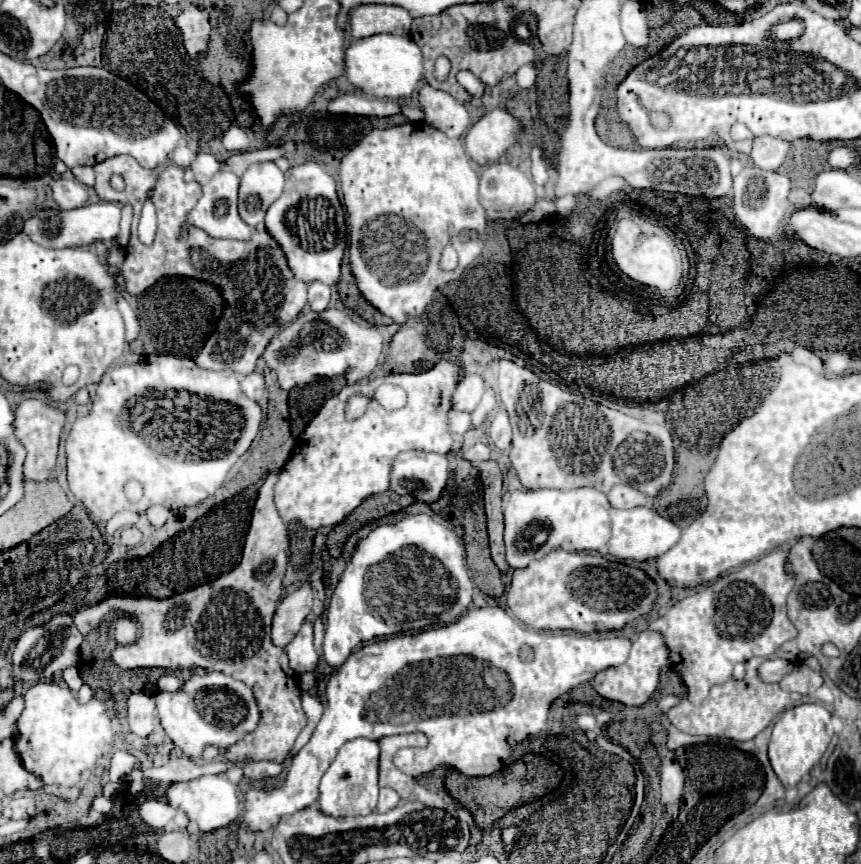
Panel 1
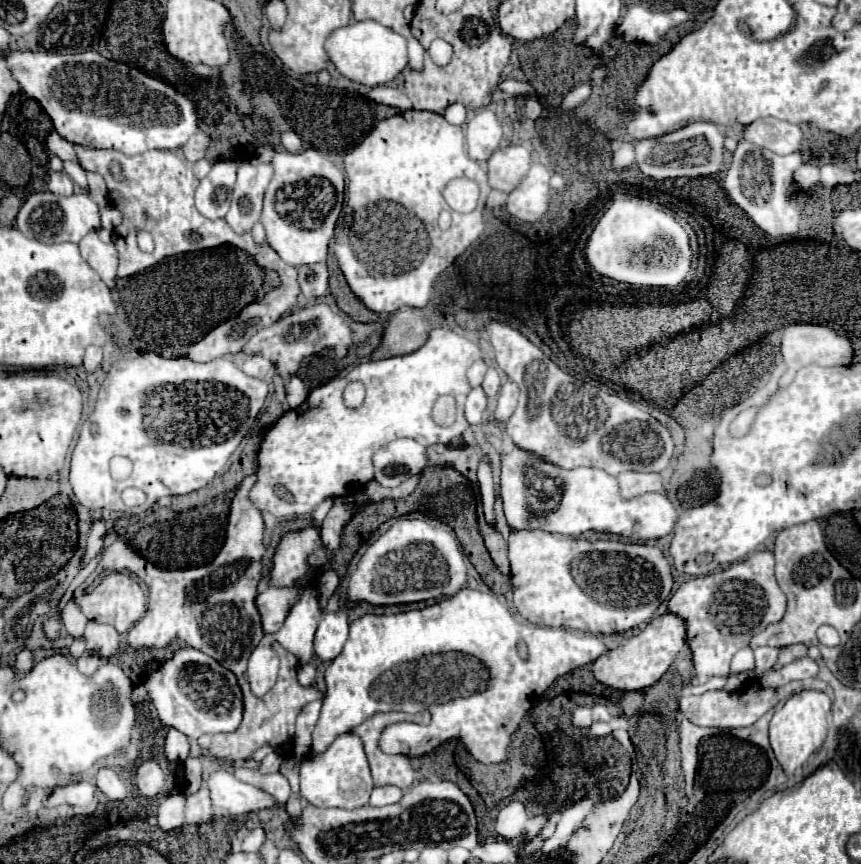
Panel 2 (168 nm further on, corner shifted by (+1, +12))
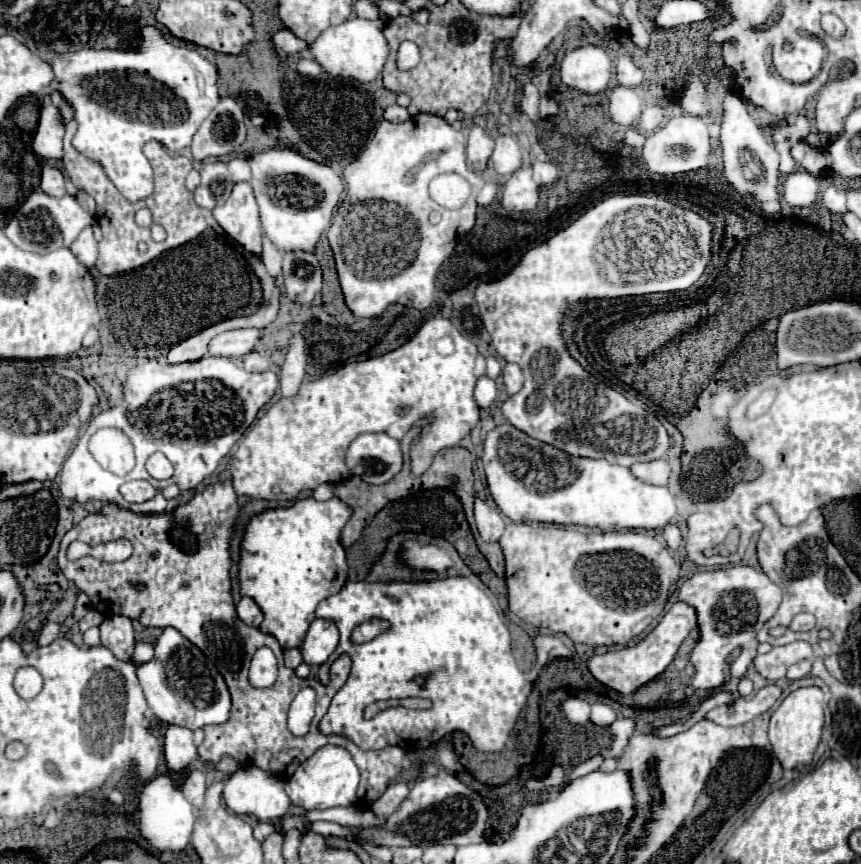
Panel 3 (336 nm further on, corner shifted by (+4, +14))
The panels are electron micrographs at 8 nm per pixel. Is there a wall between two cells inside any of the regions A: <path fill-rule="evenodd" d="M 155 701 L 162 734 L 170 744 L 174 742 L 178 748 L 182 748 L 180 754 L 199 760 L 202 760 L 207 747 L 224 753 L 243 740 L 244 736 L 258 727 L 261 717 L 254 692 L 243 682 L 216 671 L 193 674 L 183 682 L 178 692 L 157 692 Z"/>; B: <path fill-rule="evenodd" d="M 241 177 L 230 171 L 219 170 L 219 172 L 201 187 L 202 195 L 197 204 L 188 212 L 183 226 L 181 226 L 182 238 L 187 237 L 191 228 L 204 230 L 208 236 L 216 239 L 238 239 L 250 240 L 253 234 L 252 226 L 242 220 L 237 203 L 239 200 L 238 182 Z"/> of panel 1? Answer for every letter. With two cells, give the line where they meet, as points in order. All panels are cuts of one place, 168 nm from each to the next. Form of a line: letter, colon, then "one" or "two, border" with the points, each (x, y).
A: one
B: one

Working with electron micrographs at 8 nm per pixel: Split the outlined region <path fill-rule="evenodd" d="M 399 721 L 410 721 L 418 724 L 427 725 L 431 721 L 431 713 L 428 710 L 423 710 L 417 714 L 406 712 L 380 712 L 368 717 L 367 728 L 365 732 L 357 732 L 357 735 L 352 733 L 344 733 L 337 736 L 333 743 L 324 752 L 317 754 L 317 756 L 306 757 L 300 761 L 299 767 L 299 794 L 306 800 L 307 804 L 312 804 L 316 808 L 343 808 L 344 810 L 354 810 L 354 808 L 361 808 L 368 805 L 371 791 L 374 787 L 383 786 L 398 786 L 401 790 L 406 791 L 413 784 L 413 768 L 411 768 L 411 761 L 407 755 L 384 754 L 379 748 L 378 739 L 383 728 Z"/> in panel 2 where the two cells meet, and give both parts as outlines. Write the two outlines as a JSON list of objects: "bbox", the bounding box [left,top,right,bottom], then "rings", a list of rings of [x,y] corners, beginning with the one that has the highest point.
[{"bbox":[357,710,431,791],"rings":[[[423,710],[417,714],[406,712],[380,712],[368,717],[365,732],[357,732],[357,737],[363,742],[365,755],[370,766],[374,787],[398,786],[406,791],[413,784],[413,768],[407,755],[384,754],[379,748],[378,739],[383,728],[399,721],[410,721],[427,725],[431,721],[431,713]]]},{"bbox":[299,733,374,810],"rings":[[[352,733],[341,734],[324,752],[300,761],[299,787],[306,803],[316,808],[354,810],[368,805],[374,785],[361,739]]]}]

